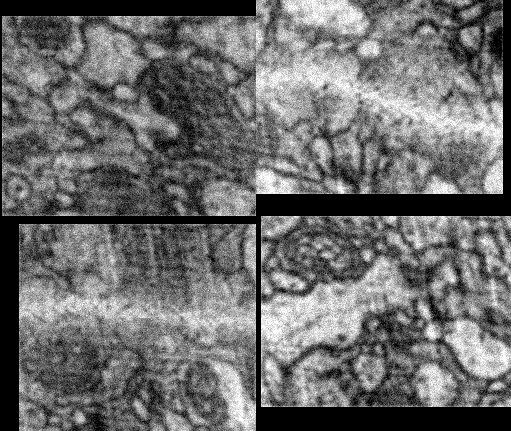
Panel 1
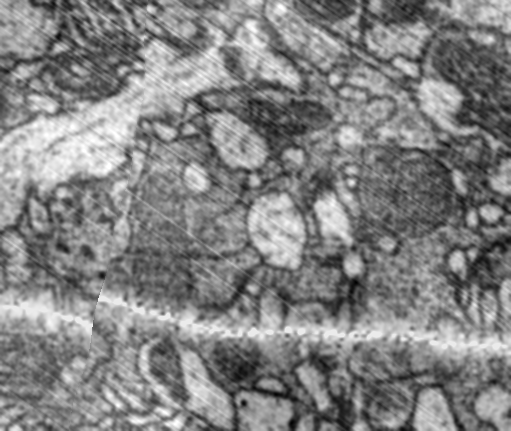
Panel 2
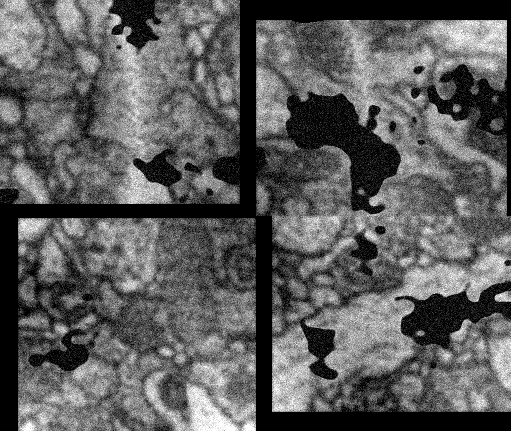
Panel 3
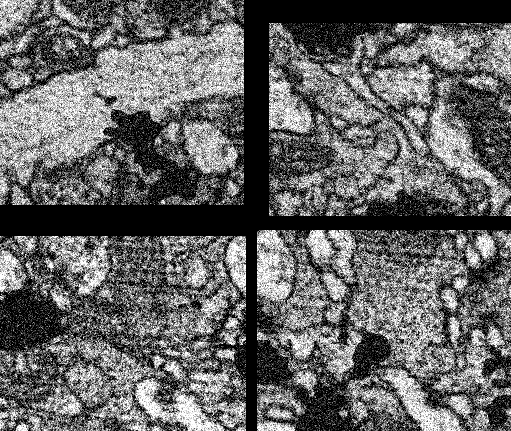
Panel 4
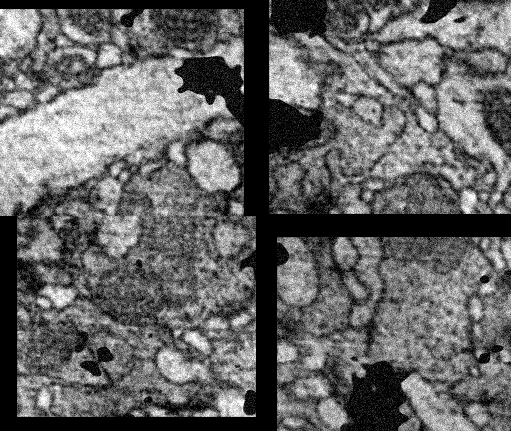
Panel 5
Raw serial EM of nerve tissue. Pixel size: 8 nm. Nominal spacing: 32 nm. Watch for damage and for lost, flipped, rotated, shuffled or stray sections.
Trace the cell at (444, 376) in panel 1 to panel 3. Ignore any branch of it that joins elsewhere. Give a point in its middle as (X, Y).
(481, 403)

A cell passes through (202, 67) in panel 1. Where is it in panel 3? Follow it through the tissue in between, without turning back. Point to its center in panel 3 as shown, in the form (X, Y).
(487, 65)

